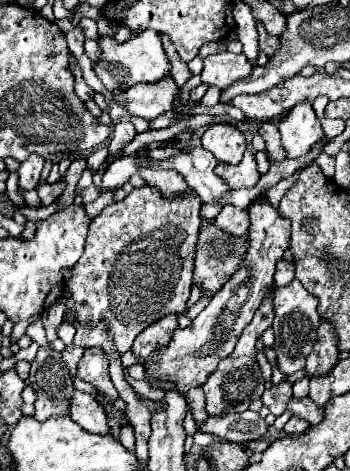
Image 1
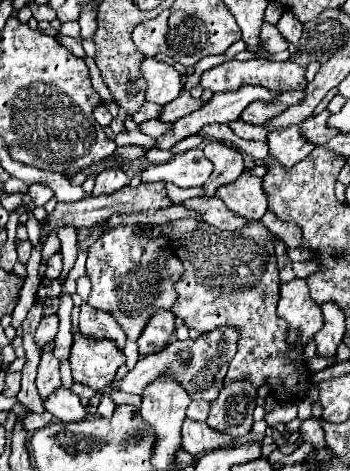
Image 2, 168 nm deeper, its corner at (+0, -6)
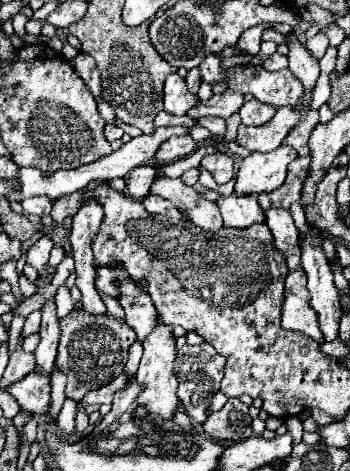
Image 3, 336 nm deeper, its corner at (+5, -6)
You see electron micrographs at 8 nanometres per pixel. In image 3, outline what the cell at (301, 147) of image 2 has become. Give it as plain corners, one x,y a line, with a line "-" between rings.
280,146
272,152
252,152
240,164
234,194
262,194
272,192
284,184
286,168
296,158
296,150
292,146

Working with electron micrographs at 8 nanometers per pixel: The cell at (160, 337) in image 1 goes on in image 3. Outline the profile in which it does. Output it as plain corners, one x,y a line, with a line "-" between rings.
130,278
120,284
120,306
126,312
126,324
138,334
140,340
144,340
156,326
158,312
154,308
152,298
140,290

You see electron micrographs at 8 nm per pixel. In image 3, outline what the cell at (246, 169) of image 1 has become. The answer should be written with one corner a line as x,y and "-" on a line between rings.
222,196
218,200
226,228
248,228
256,222
264,222
266,216
258,206
256,196

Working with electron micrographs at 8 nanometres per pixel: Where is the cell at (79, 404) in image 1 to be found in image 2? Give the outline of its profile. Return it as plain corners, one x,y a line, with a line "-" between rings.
67,388
55,390
47,400
45,400
47,412
55,416
59,422
79,422
87,418
87,410
83,408
79,396
71,394

